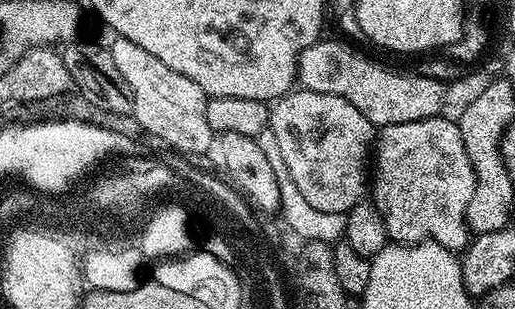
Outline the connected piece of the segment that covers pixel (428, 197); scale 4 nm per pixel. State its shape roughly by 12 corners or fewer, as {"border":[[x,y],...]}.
{"border":[[456,122],[380,128],[371,202],[394,243],[469,246]]}

